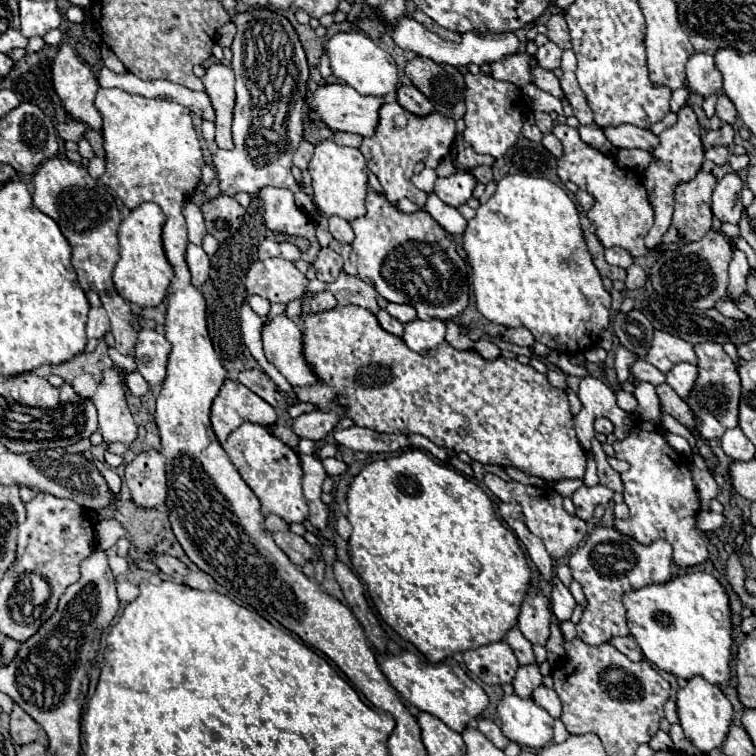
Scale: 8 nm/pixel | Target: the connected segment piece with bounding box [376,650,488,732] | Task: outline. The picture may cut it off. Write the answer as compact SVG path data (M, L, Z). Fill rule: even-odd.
M406 650L400 654L378 654L376 660L382 674L404 700L414 704L418 710L440 718L456 732L462 732L464 726L488 706L486 692L458 664L424 664L416 654L410 654Z

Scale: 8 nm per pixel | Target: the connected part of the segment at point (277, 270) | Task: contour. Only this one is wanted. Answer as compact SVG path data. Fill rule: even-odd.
M270 258L266 262L256 260L246 274L246 290L250 294L258 294L262 298L268 298L270 302L282 302L282 304L292 302L306 292L306 284L308 284L306 276L292 262L288 262L284 258Z

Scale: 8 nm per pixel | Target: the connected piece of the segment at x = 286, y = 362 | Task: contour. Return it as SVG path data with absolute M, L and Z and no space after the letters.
M276 316L262 326L264 354L268 362L292 384L292 386L310 386L316 382L308 364L300 356L302 328L288 316Z

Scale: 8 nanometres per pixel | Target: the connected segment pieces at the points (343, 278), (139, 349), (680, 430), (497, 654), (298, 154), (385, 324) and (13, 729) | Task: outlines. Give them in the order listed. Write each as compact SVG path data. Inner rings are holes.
M342 272L338 276L336 282L328 284L328 290L336 296L340 306L348 306L348 304L356 304L362 308L368 308L372 314L376 314L380 308L376 304L376 290L372 284L366 284L364 280L360 280L358 276L350 276L346 272Z
M146 328L138 332L136 350L134 350L136 370L150 384L160 384L166 378L168 354L170 354L170 342L162 334Z
M662 414L662 418L664 418L664 426L666 426L670 432L674 432L674 434L680 434L680 436L684 436L684 438L690 442L690 446L692 446L692 452L694 452L694 454L698 454L696 438L692 436L692 432L690 432L686 426L682 426L680 422L676 422L672 416L666 416L666 414Z
M504 640L468 650L462 656L466 668L476 674L484 684L506 684L514 678L518 668L518 660Z
M302 140L300 146L298 146L298 150L294 152L294 166L298 166L300 170L304 170L308 166L310 158L312 158L312 150L314 150L314 146L310 142Z
M380 310L380 312L376 314L376 318L378 318L380 326L382 326L386 332L390 332L390 334L394 334L394 336L402 336L402 332L404 332L404 324L400 324L396 318L388 316L386 310Z
M14 704L14 710L10 714L10 736L12 736L12 740L18 746L36 742L38 730L40 730L40 726L18 704Z

